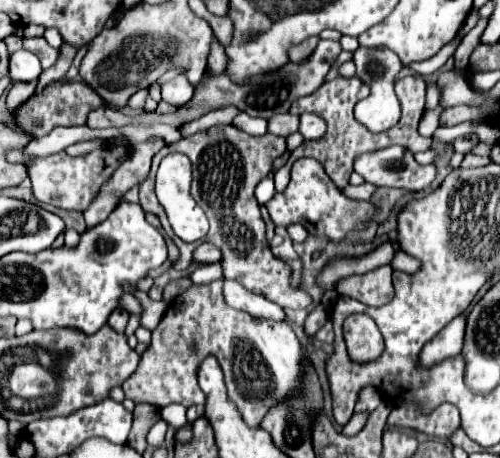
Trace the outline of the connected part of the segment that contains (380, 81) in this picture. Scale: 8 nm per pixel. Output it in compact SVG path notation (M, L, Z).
M359 47L355 51L355 57L353 57L355 65L357 65L357 77L369 87L369 97L359 101L355 105L355 119L361 121L367 129L371 129L373 133L379 133L379 131L387 131L391 129L399 117L401 117L401 107L399 107L399 101L395 97L395 91L393 91L393 85L395 85L395 79L399 75L399 71L403 69L403 63L401 59L397 57L397 53L391 53L391 49L383 49L383 47Z

